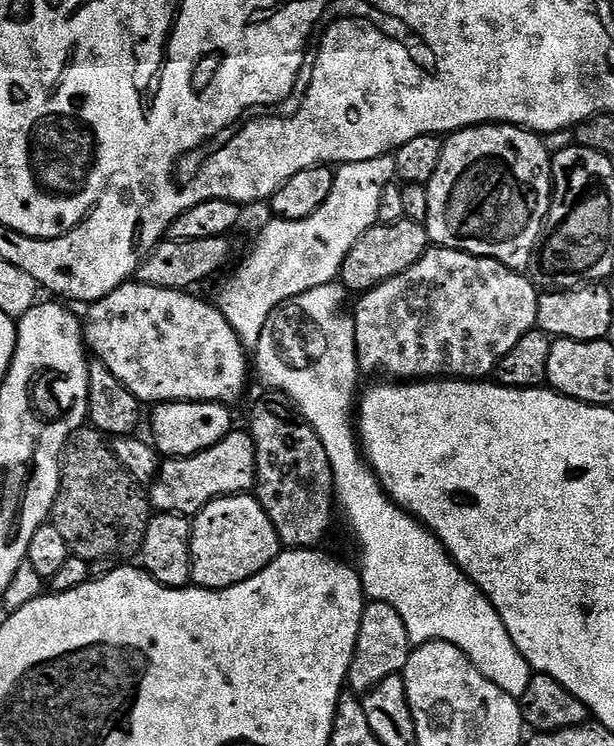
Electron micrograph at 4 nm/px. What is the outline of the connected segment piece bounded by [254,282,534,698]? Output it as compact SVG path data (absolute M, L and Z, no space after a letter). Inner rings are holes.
M333 282L326 286L314 286L314 290L306 290L306 294L298 294L294 298L290 298L286 302L282 302L274 310L274 314L270 314L270 318L266 322L266 326L262 330L262 334L258 338L258 346L254 349L254 372L260 375L260 380L265 385L265 389L281 392L292 399L296 409L300 411L304 420L318 434L318 438L322 442L322 447L326 450L326 458L330 458L330 470L334 478L334 486L336 487L336 504L344 511L344 516L348 519L348 528L352 531L352 536L356 539L356 544L360 547L360 564L358 563L358 571L360 573L360 585L364 588L365 597L369 601L377 600L378 602L386 602L390 606L394 606L394 610L398 610L398 614L402 617L402 622L406 622L406 634L408 635L408 643L415 646L425 644L431 640L445 640L454 646L458 646L458 650L462 650L462 654L466 654L466 658L470 658L470 662L485 676L490 682L494 682L494 686L498 686L498 690L502 690L511 696L520 697L526 694L526 686L530 686L530 678L534 674L534 669L526 662L526 658L522 658L522 654L518 650L518 646L514 646L514 642L510 638L510 634L506 630L506 626L502 622L502 618L498 614L498 610L494 610L494 606L490 602L490 598L486 598L486 594L482 594L482 590L466 573L452 561L452 557L442 546L439 538L424 527L415 516L411 516L404 508L400 508L389 496L384 493L384 487L380 485L380 480L376 476L376 472L368 465L367 459L360 447L358 439L358 428L354 423L354 409L358 404L358 388L356 392L356 376L361 375L360 364L356 360L356 317L353 309L350 307L350 293L343 284Z

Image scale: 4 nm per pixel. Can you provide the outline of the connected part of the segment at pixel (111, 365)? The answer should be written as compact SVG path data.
M129 282L123 284L121 288L115 288L110 294L103 296L101 300L95 301L89 307L92 309L88 312L88 321L86 319L83 321L82 339L90 349L91 355L99 363L104 364L106 370L110 370L110 374L114 374L114 378L118 378L118 382L122 382L122 386L126 386L126 390L130 390L130 394L137 396L145 405L155 406L157 404L191 400L197 404L222 404L232 406L232 403L243 394L244 387L248 384L248 372L250 376L250 356L244 344L238 338L234 326L220 313L220 309L215 303L207 304L206 301L199 300L198 297L192 295L196 294L179 288L159 288L158 286L146 286L139 282Z

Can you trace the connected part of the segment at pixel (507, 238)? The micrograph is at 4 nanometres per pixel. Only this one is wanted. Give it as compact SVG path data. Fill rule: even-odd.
M478 124L475 128L462 128L459 132L451 133L444 140L442 162L438 162L438 170L434 170L434 178L426 186L430 198L430 214L426 221L428 238L433 245L441 248L453 248L471 256L485 256L491 260L502 262L516 272L527 273L528 267L533 267L534 253L542 240L544 225L548 218L548 207L552 205L552 156L543 146L542 139L537 133L528 131L527 128L517 128L515 124Z

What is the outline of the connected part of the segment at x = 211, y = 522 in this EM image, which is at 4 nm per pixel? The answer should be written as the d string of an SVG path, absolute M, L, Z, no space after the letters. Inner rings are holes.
M255 495L224 496L207 504L192 520L192 579L201 588L219 590L246 582L270 566L281 551L274 522Z

